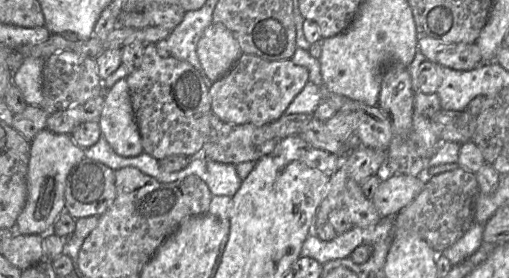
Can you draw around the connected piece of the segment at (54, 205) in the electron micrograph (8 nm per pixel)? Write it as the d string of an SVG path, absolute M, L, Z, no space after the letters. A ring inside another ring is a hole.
M41 130L31 142L31 156L26 174L25 206L16 220L20 235L46 235L65 208L65 188L70 171L84 156L84 149L76 145L70 135Z

